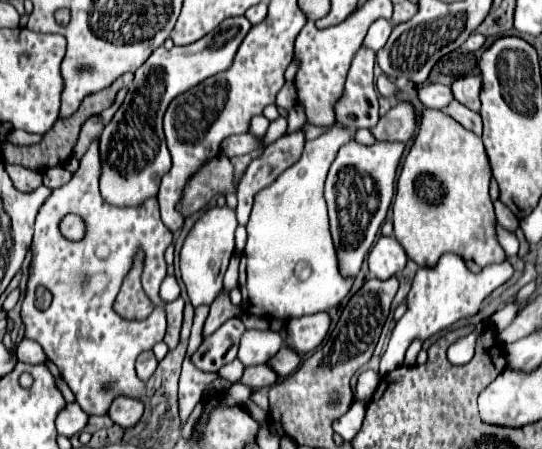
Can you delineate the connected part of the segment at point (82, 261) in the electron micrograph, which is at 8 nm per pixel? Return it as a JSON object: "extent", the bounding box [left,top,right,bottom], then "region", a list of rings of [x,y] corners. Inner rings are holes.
{"extent":[21,141,173,415],"region":[[[93,141],[71,181],[53,189],[37,213],[31,271],[21,305],[25,335],[37,341],[59,367],[75,401],[89,415],[105,415],[111,401],[119,395],[141,399],[143,381],[135,373],[135,359],[141,351],[153,349],[165,335],[165,301],[159,297],[159,285],[165,277],[163,253],[173,241],[171,231],[159,217],[157,197],[149,197],[131,209],[111,205],[99,193],[99,177],[99,141]],[[69,213],[79,215],[85,223],[85,237],[81,241],[69,241],[59,231],[61,219]],[[137,251],[145,253],[141,285],[155,309],[145,321],[127,321],[113,311],[113,301],[133,267]],[[39,285],[53,293],[53,303],[45,311],[37,311],[33,305],[33,293]]]}

